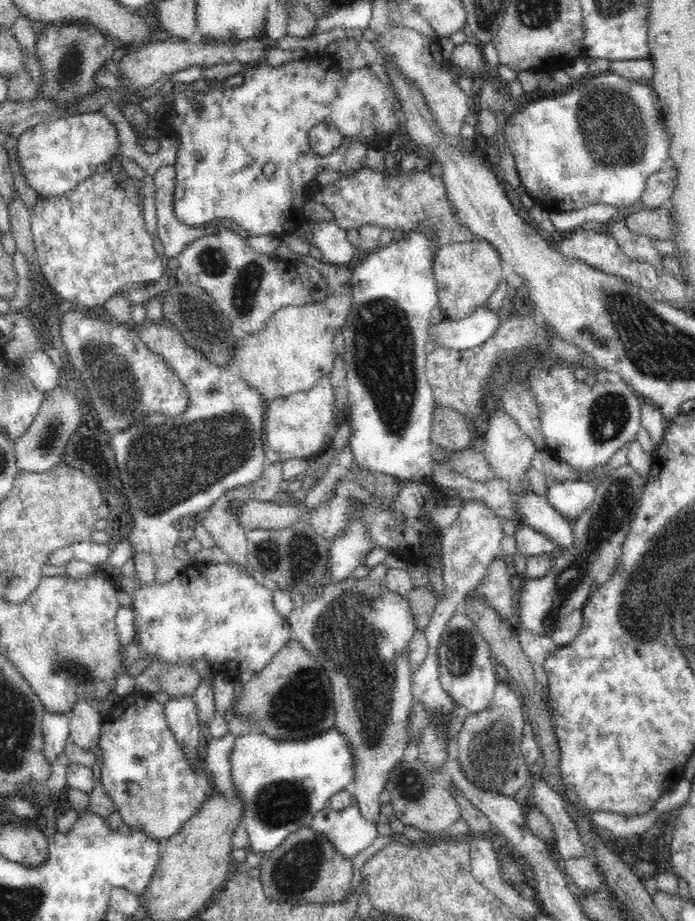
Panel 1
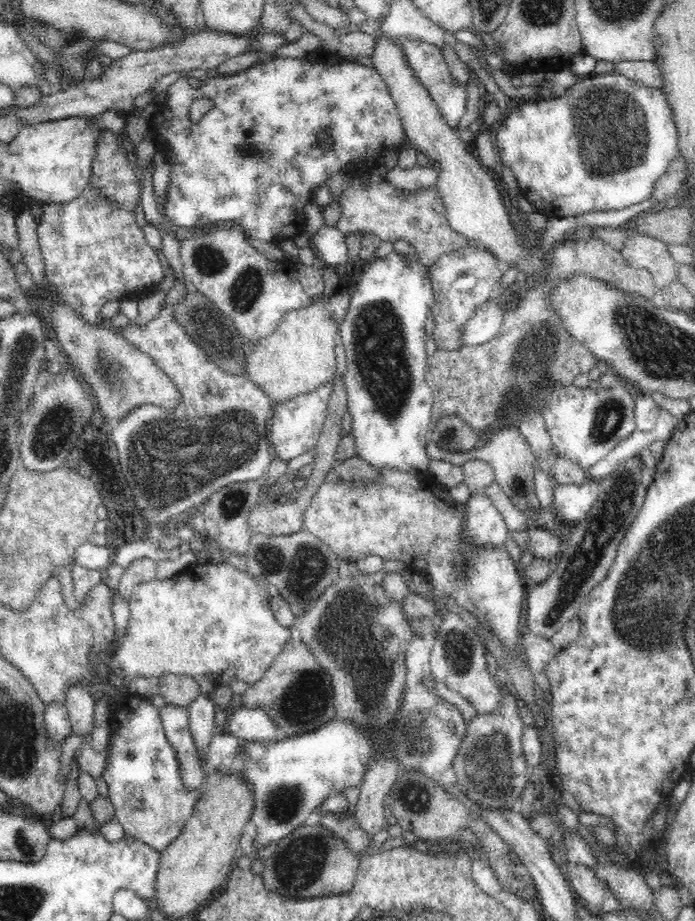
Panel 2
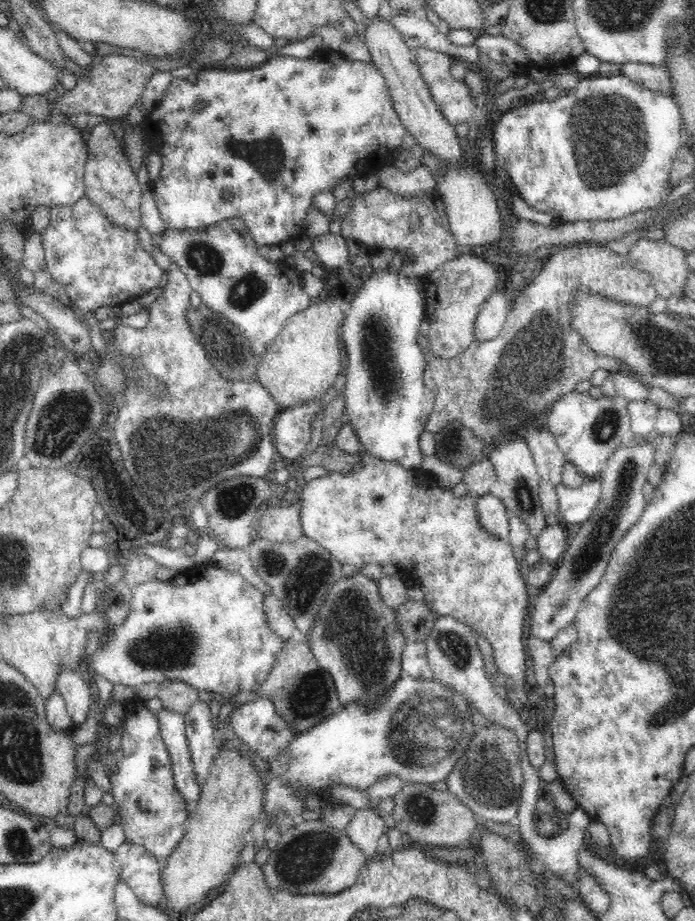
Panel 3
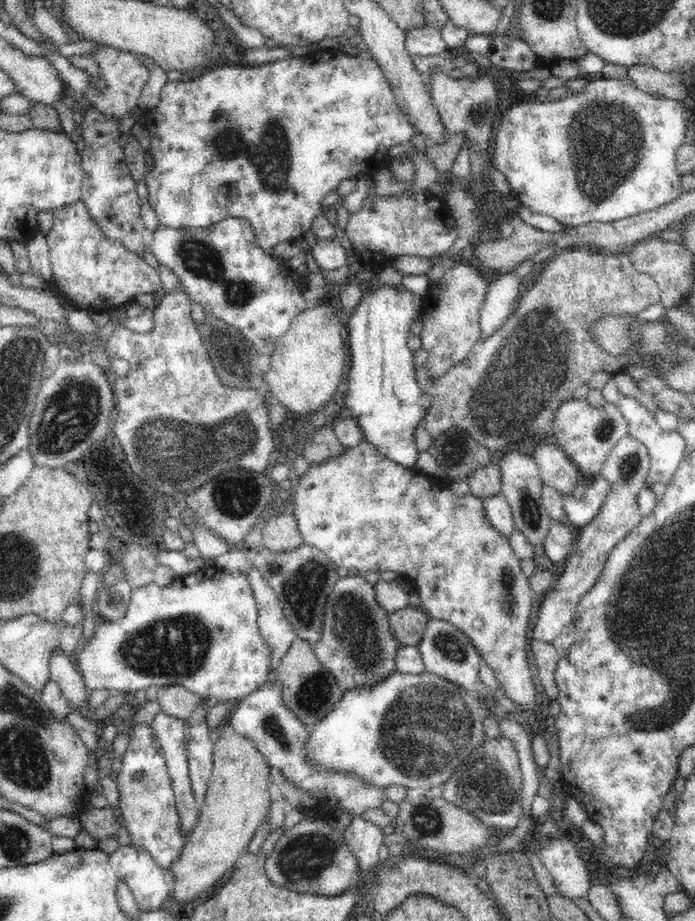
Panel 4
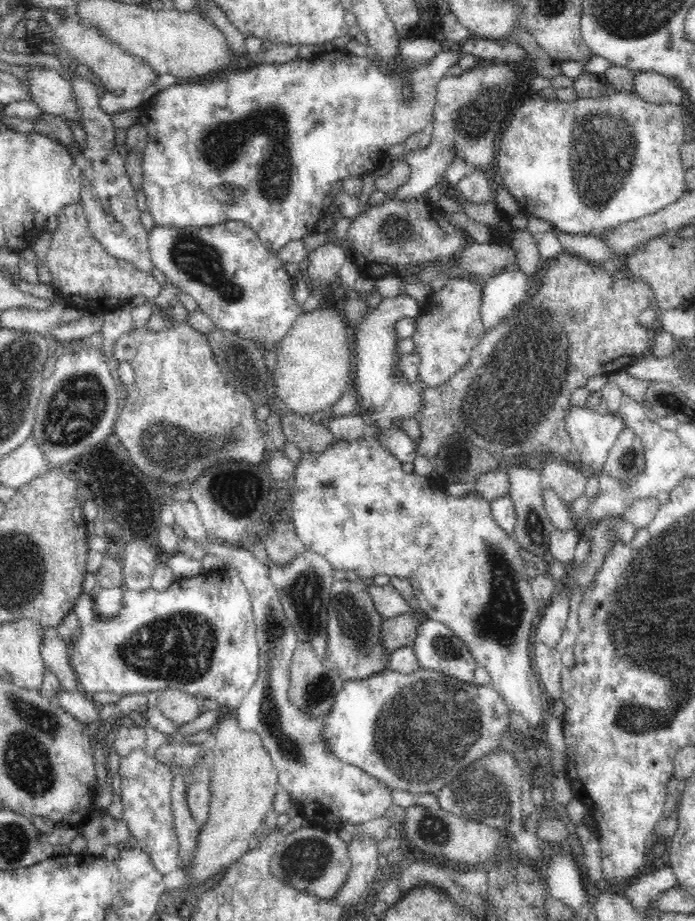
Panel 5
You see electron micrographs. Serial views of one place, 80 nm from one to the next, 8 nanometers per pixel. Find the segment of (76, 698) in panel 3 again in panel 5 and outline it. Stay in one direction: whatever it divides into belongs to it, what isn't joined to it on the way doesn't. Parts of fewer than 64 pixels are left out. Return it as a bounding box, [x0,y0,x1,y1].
[41,628,80,691]

